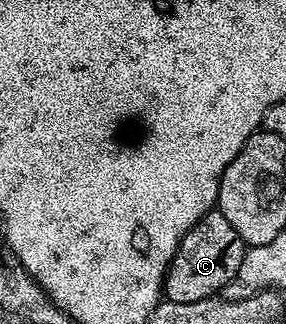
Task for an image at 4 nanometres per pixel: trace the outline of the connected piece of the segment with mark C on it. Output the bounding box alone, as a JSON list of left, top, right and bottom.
[165,208,247,304]

